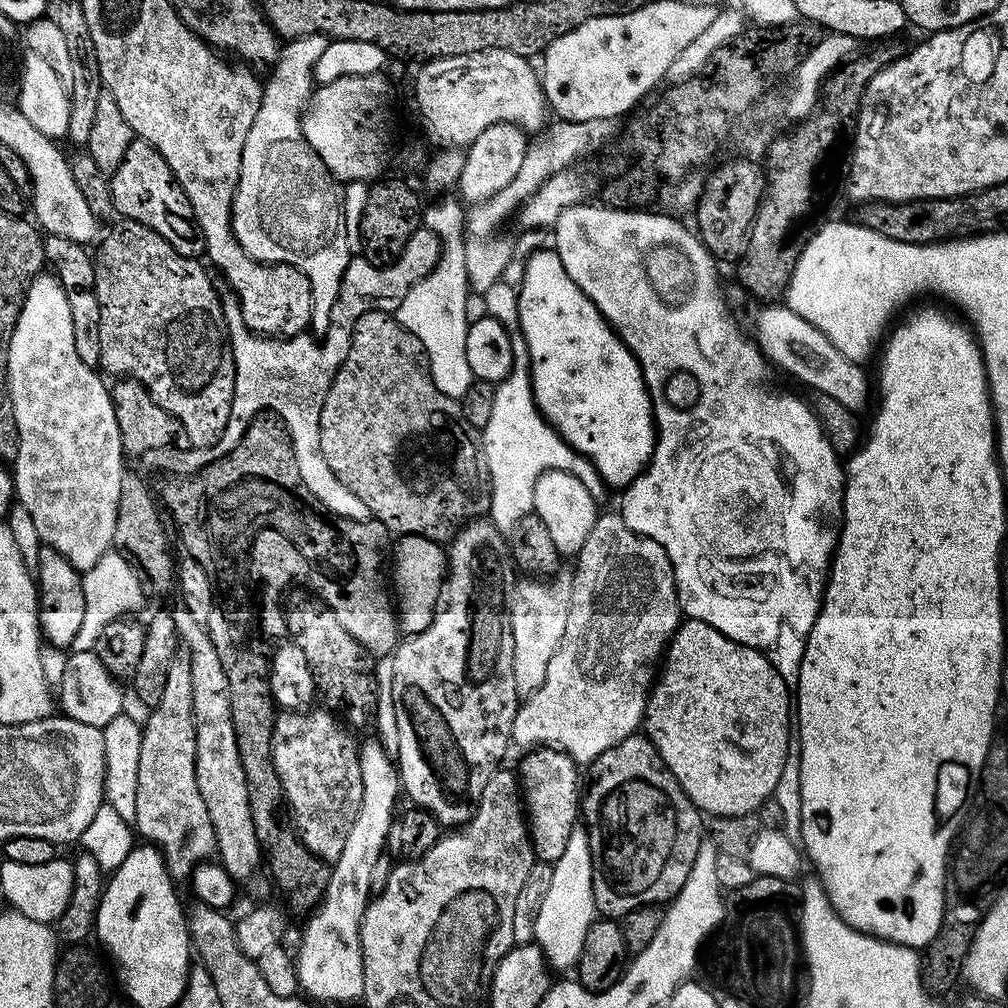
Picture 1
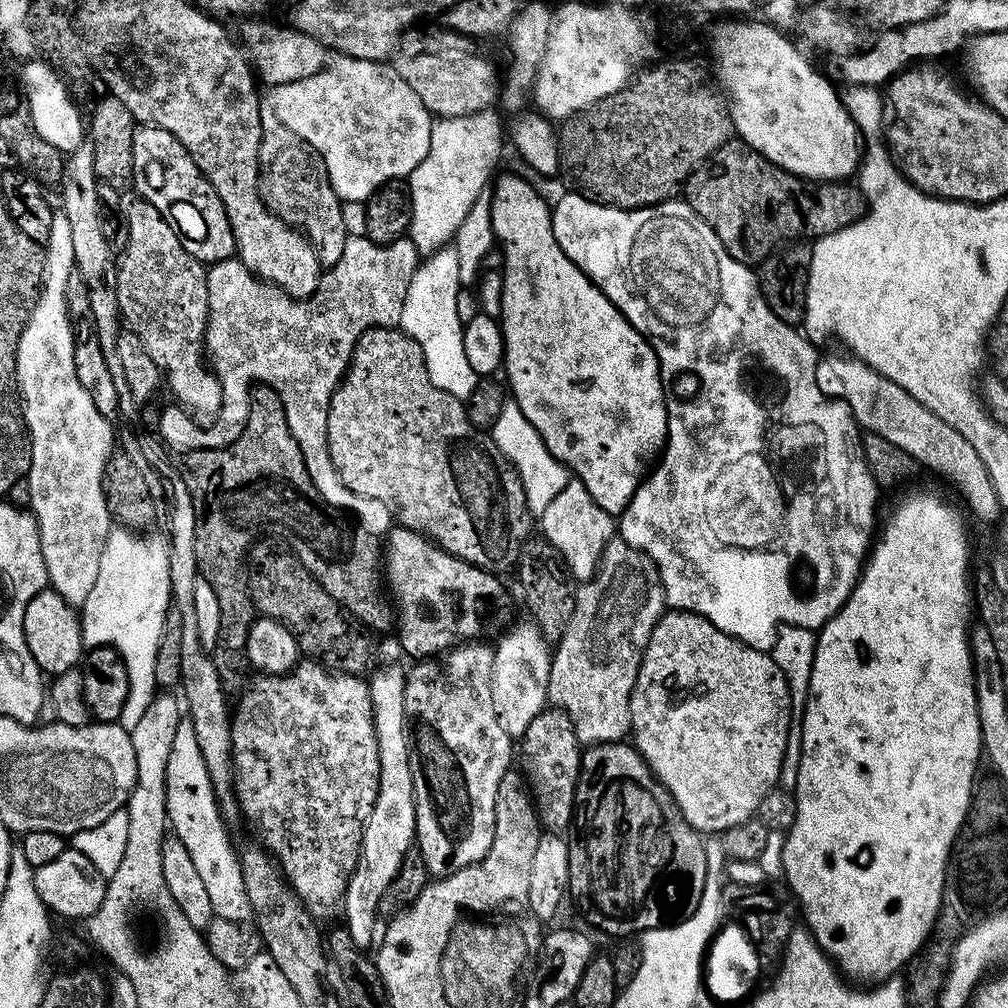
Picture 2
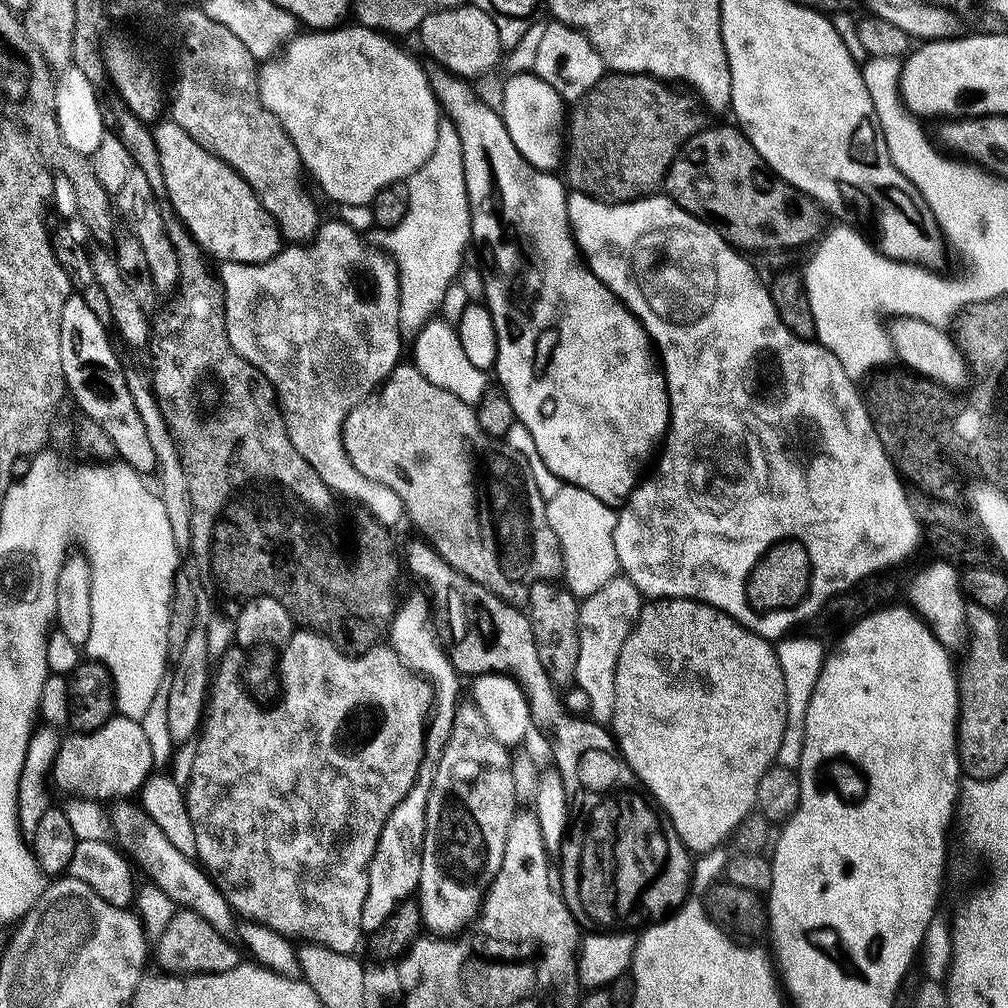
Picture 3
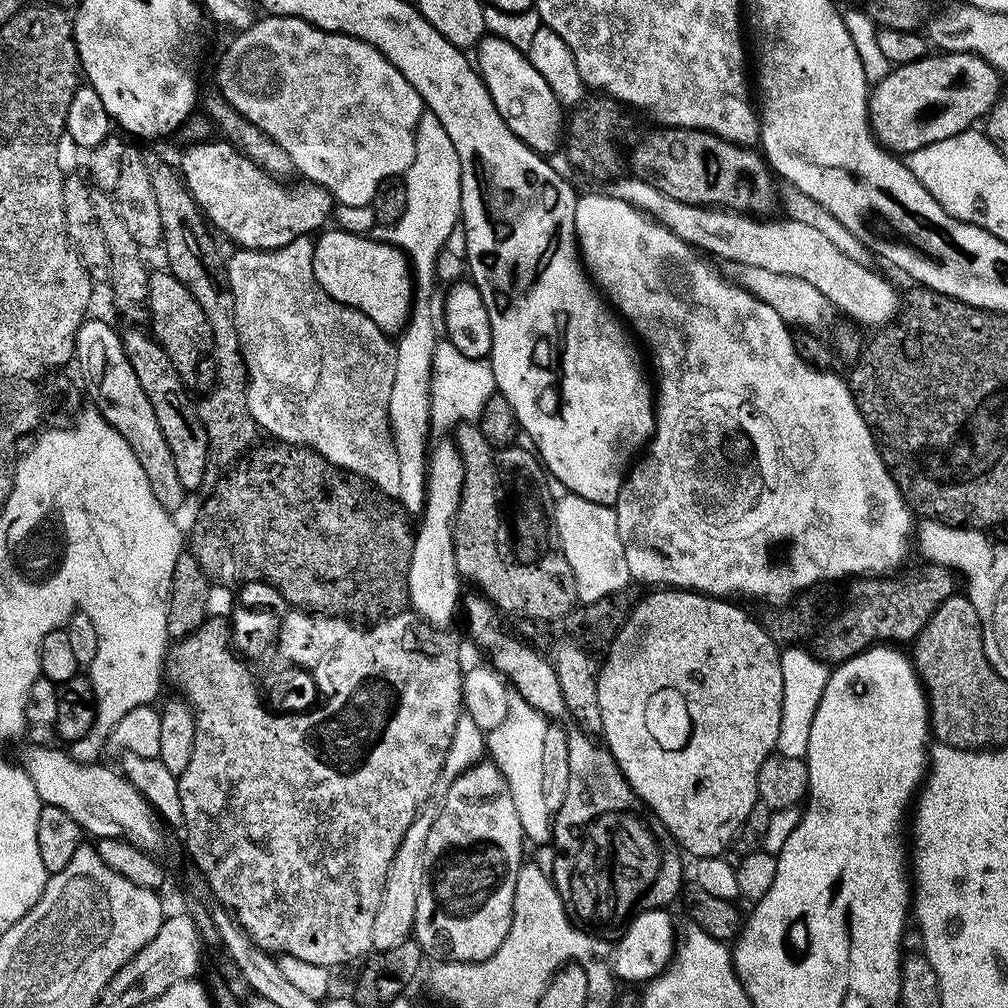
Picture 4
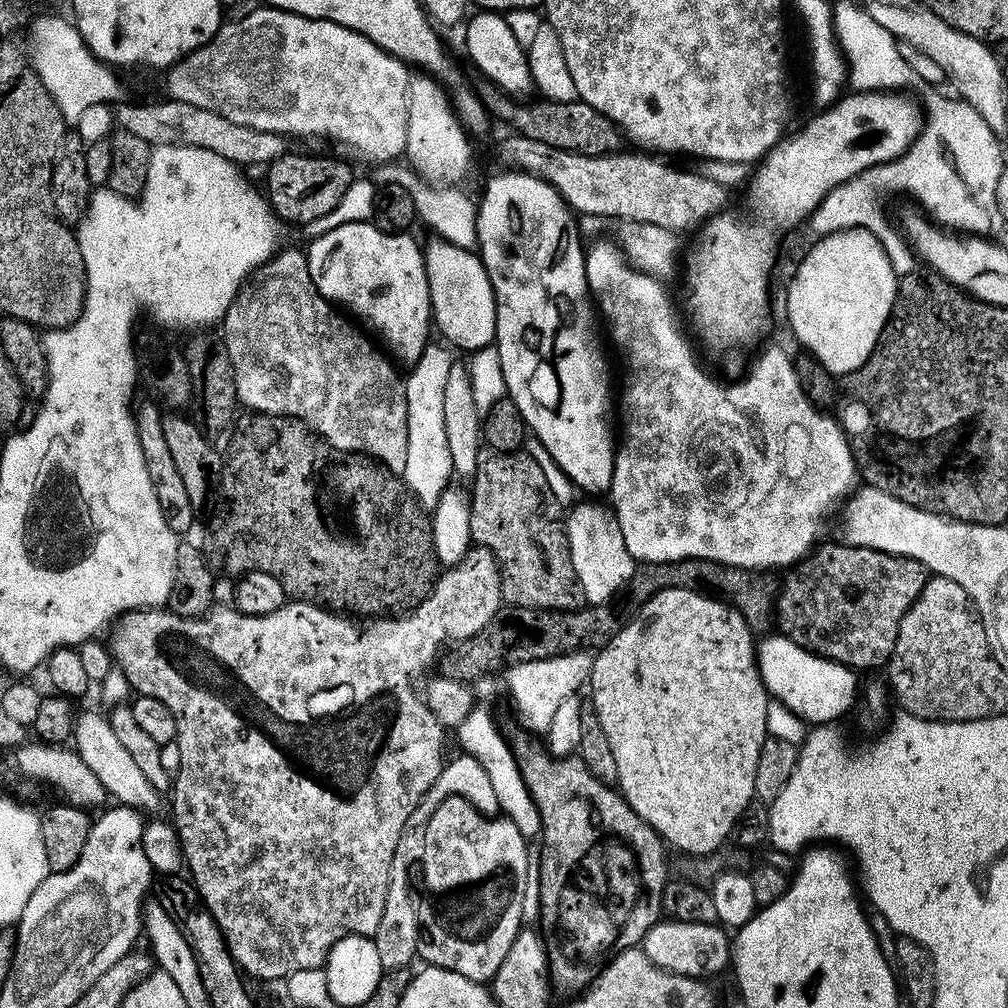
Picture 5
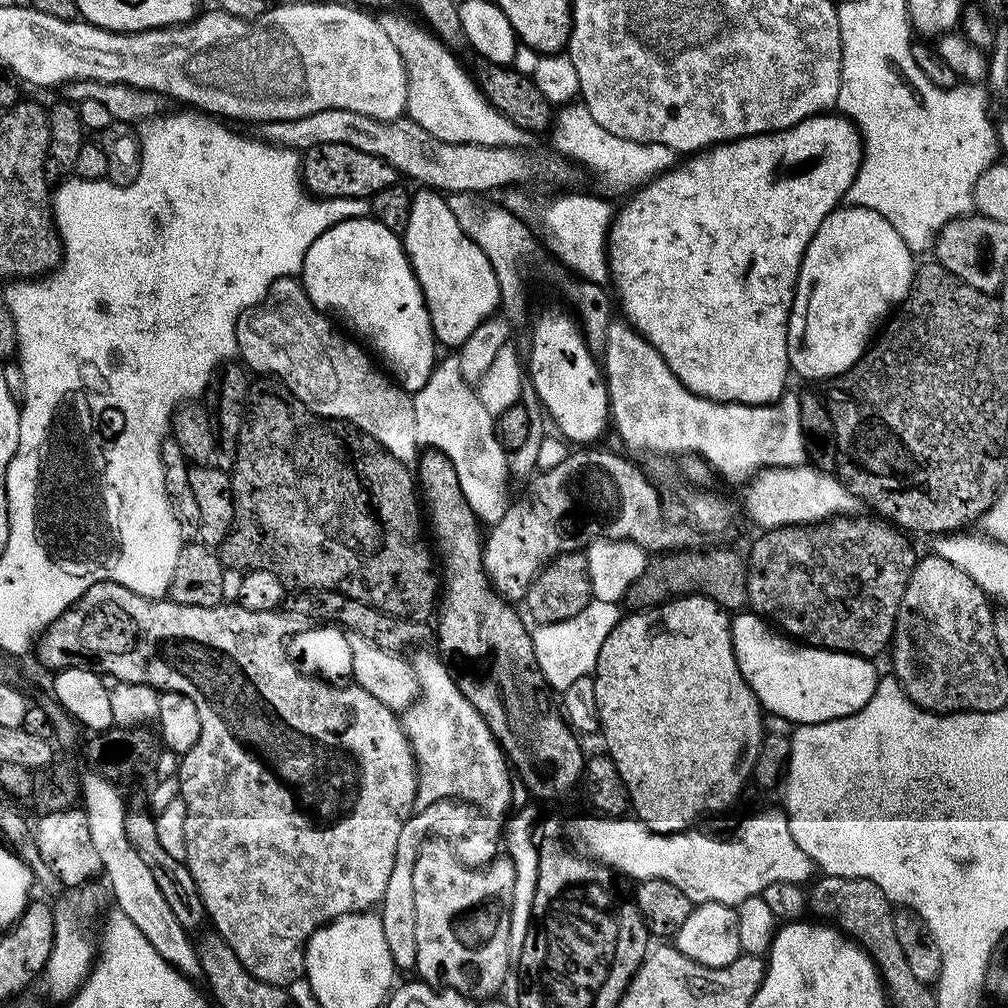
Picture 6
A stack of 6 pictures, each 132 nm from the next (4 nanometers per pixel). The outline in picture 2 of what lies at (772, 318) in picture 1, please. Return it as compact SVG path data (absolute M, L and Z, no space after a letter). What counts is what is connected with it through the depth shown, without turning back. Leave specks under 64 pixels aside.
M832 352L817 359L818 390L822 390L824 396L841 400L852 411L852 417L864 432L882 434L882 438L894 442L894 446L911 456L917 465L925 464L942 479L949 480L956 487L957 494L968 503L969 513L972 511L980 520L999 521L1002 509L998 494L994 490L994 482L990 482L990 474L986 474L986 465L982 458L978 458L978 450L974 450L974 446L970 446L954 426L942 422L938 414L918 402L918 398L906 394L898 382L890 382L890 378L851 354L843 355Z

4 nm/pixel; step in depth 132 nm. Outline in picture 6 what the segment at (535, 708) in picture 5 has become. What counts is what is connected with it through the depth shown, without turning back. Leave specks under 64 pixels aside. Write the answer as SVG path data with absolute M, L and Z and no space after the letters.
M594 598L574 618L533 627L530 647L538 659L540 673L546 678L550 688L563 692L571 683L595 671L602 643L617 622L623 619L624 612L620 608L619 603L602 602Z

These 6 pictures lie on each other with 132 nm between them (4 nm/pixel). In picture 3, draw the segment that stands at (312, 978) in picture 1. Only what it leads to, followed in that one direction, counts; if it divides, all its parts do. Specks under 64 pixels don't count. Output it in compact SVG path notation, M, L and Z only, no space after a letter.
M423 594L407 596L397 607L388 631L388 644L407 666L418 674L423 674L433 687L433 707L428 722L428 733L425 735L425 754L420 761L419 774L415 784L402 798L398 806L391 811L390 817L382 826L382 834L378 838L378 846L374 850L374 858L368 871L368 889L366 903L362 905L362 926L364 932L371 934L390 918L390 914L403 900L409 899L419 889L420 871L422 870L421 848L424 845L425 810L428 805L430 790L433 789L434 774L437 773L438 762L442 750L449 741L450 730L453 729L454 714L458 707L461 677L456 668L448 661L448 653L440 643L439 637L431 624L432 608L429 599Z

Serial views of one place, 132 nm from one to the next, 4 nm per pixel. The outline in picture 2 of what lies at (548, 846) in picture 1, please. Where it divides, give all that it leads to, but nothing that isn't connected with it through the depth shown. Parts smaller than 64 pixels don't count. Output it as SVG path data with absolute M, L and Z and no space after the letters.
M552 706L545 708L543 711L538 713L533 722L530 722L530 725L523 732L522 736L518 740L518 764L521 764L520 770L525 779L526 785L528 785L529 795L532 798L533 803L536 805L537 809L537 819L540 821L541 825L547 831L565 831L565 827L573 821L575 815L575 802L576 802L576 786L580 777L580 757L582 755L582 745L577 738L576 728L573 726L572 719L569 715L562 711L560 708Z

